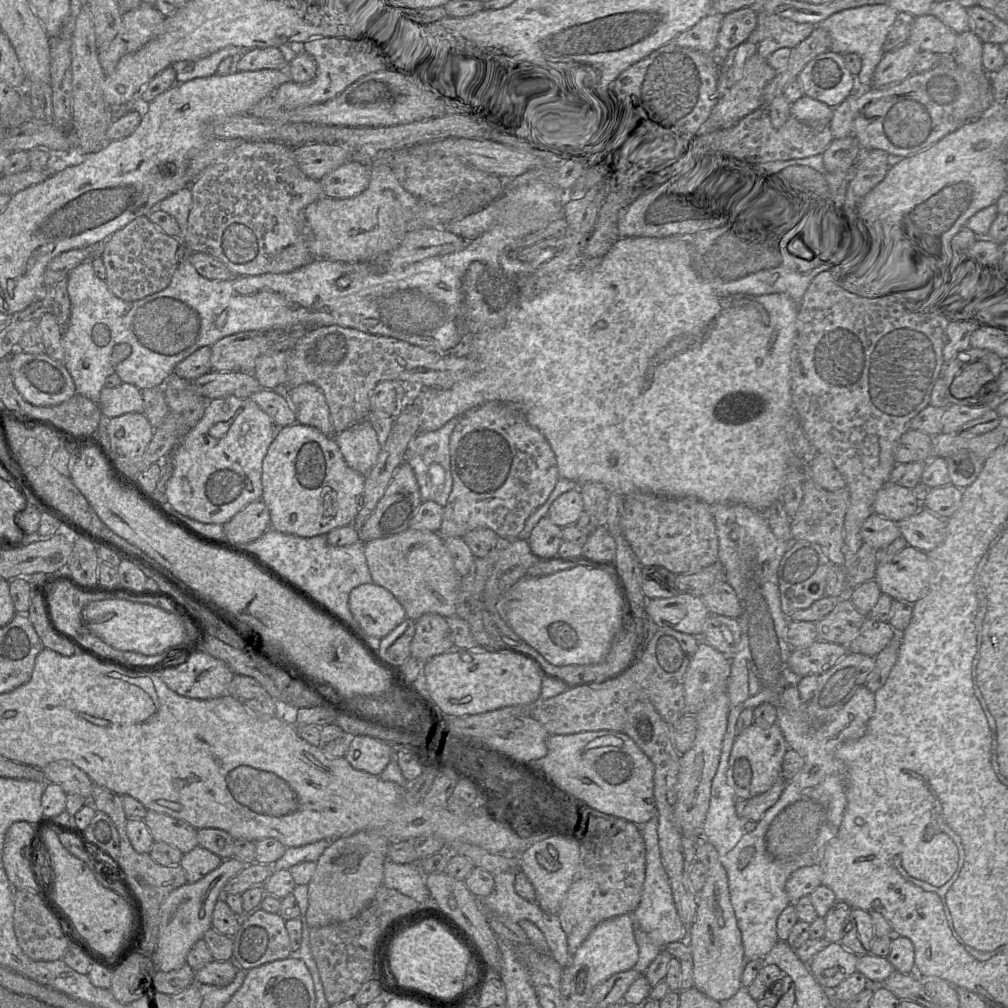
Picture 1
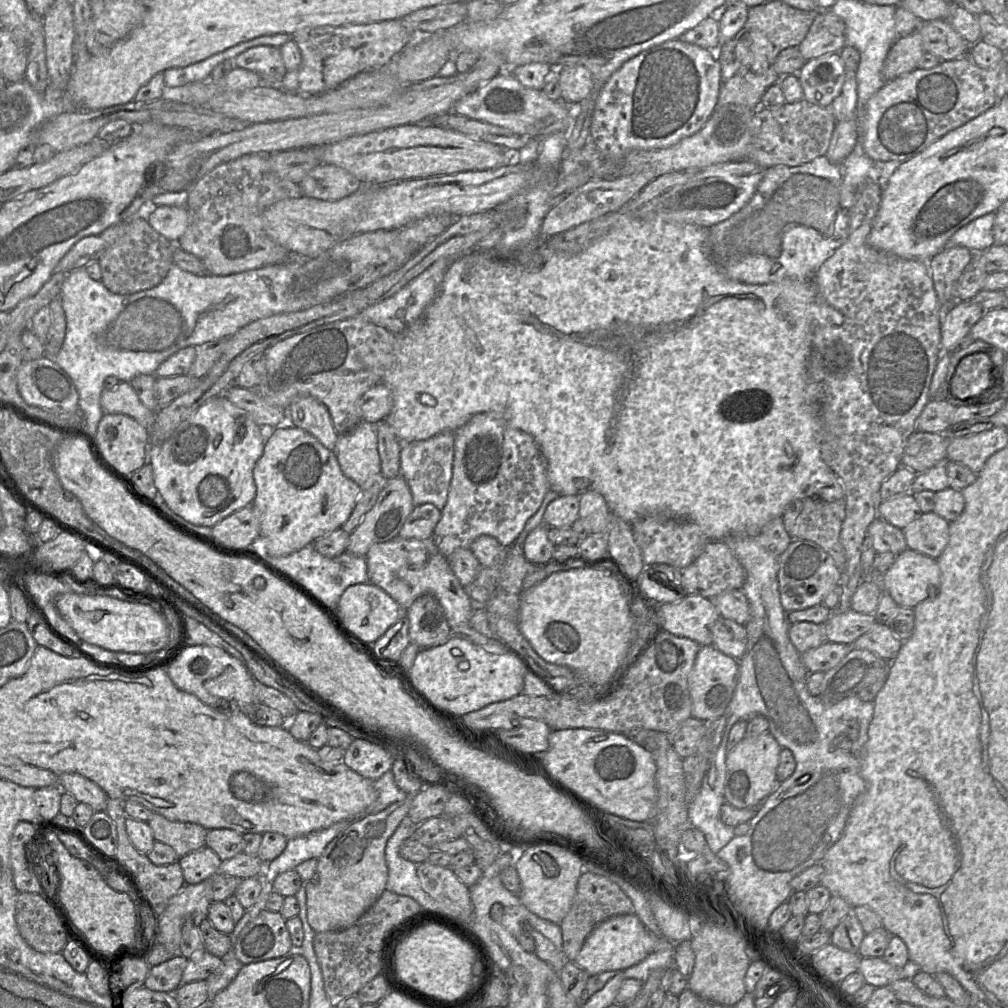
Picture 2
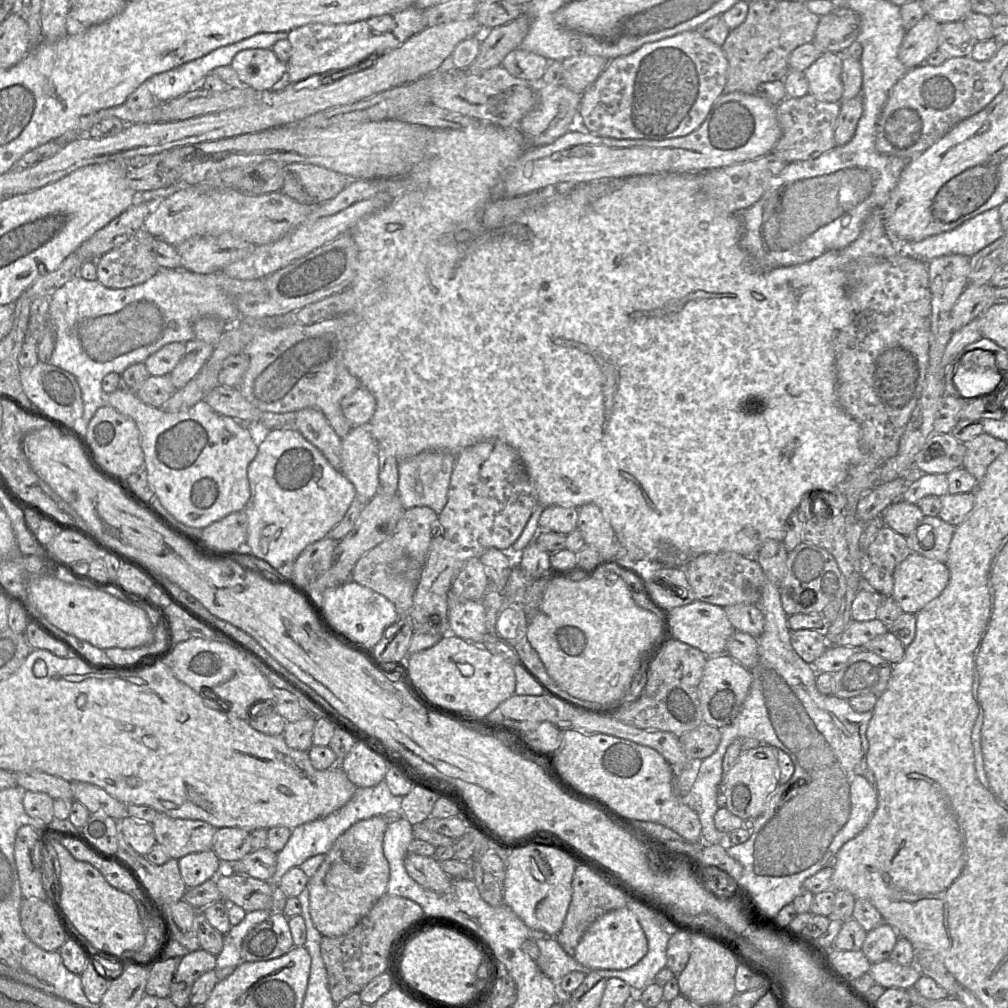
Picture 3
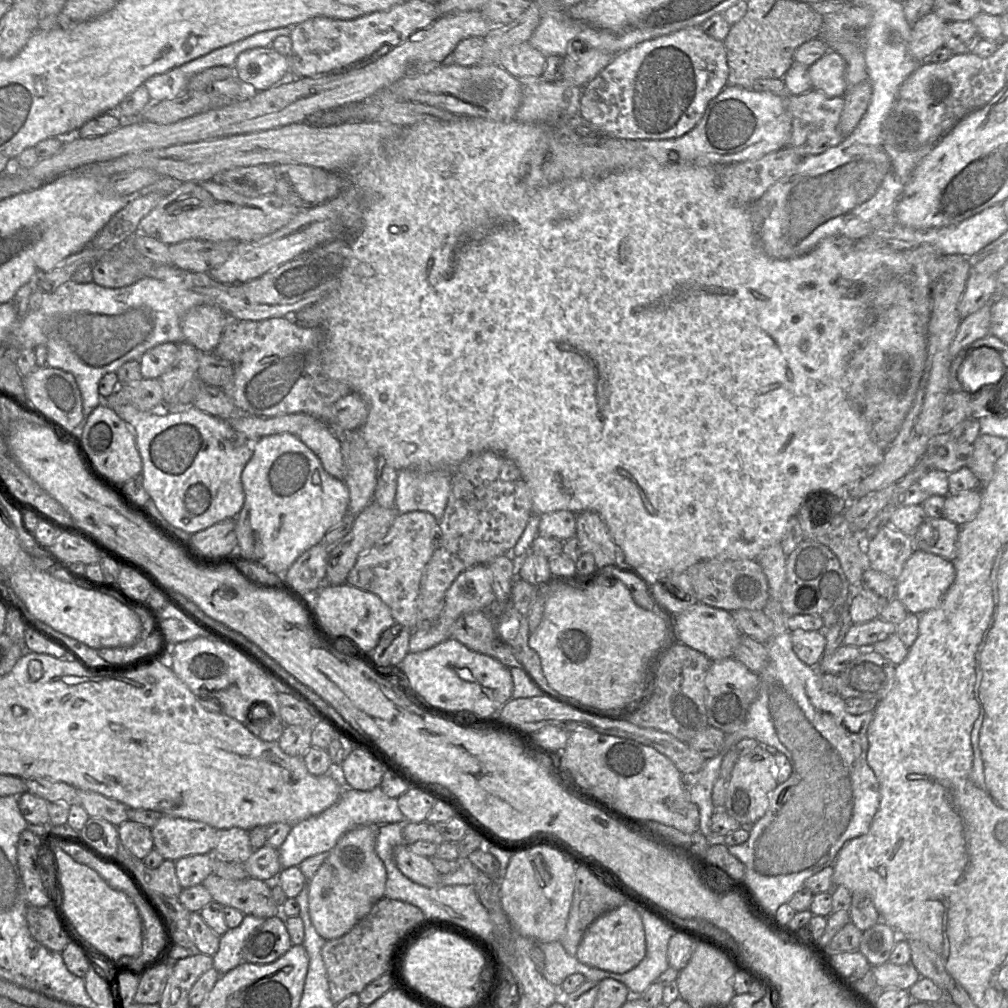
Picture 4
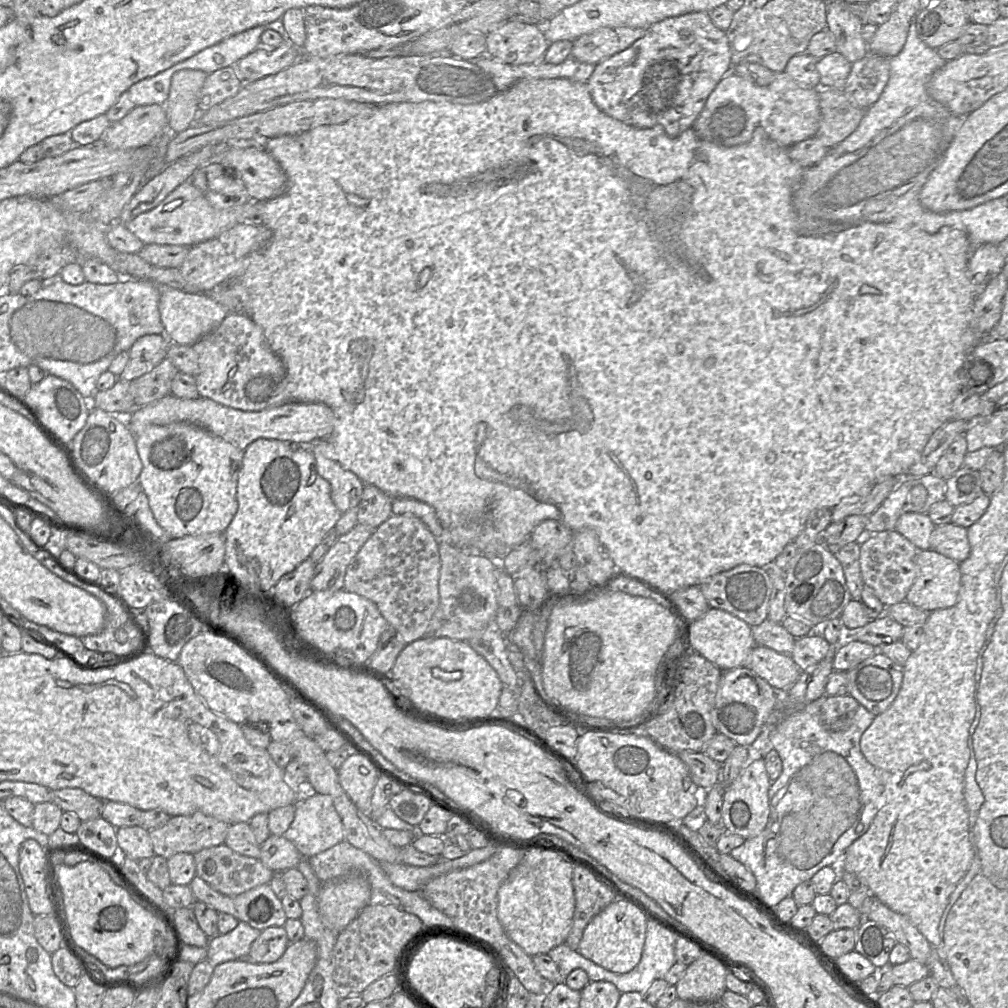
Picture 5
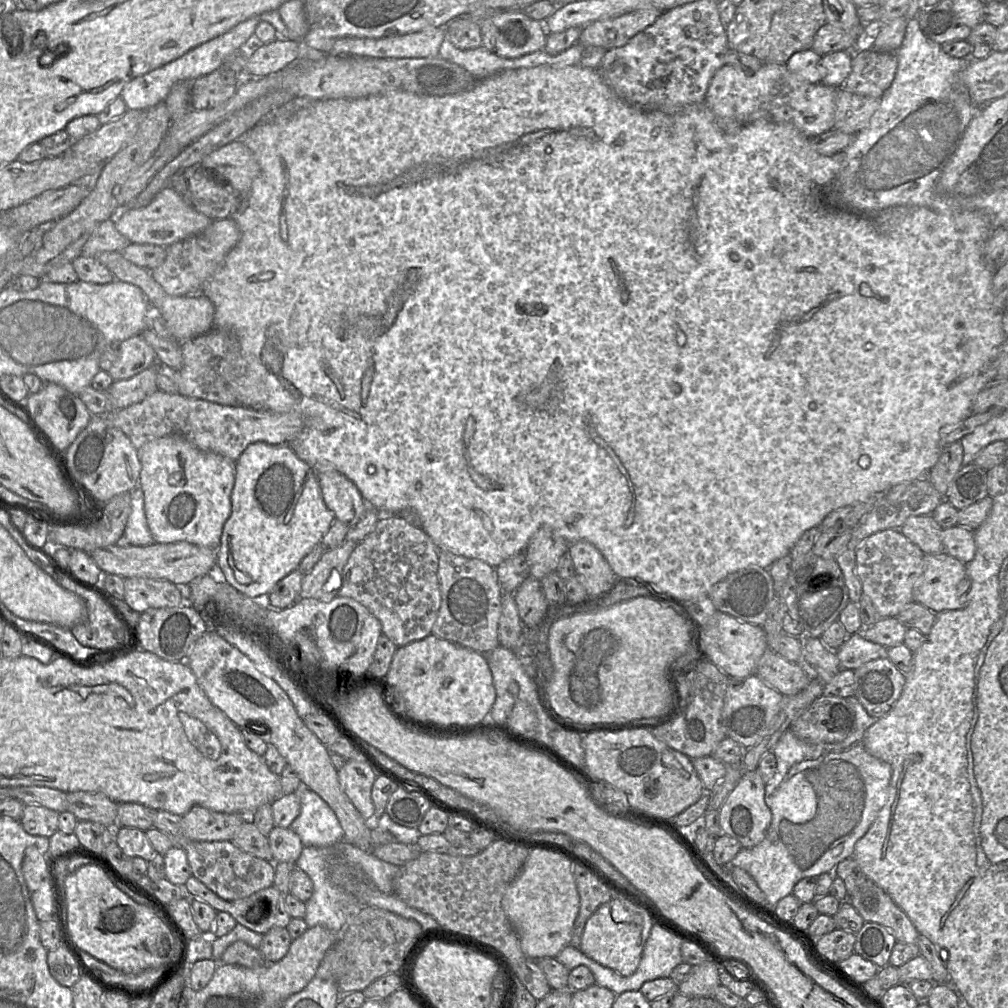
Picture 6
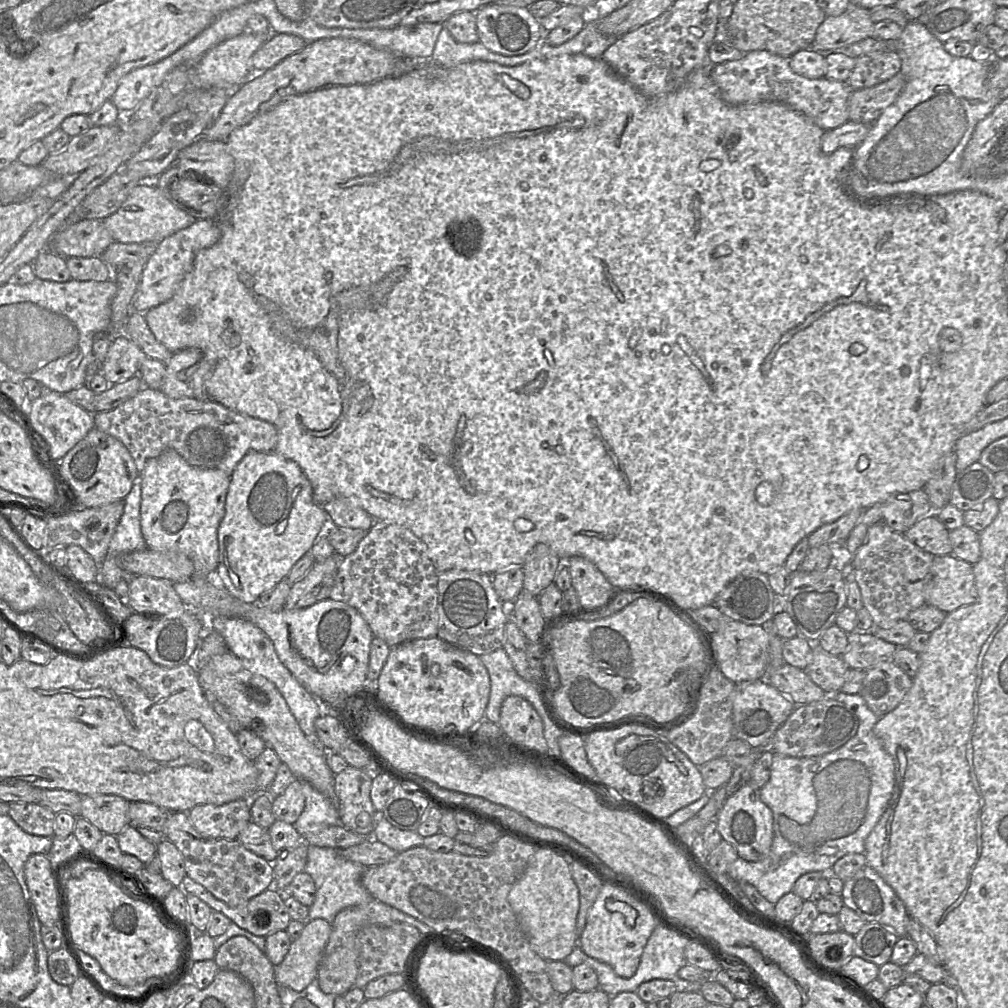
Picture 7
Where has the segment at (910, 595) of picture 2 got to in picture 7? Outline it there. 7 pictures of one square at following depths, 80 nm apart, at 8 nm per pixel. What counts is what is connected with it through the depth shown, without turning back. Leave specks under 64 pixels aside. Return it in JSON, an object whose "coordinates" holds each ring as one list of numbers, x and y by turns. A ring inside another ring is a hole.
{"coordinates":[[954,555,935,556,930,579,925,588,925,605,934,606,944,613,951,613,961,607,972,605,977,600,973,566]]}

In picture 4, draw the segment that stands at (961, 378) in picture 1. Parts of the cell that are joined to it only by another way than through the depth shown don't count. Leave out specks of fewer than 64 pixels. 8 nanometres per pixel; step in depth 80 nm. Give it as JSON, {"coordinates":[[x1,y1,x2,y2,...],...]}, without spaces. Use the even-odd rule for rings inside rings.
{"coordinates":[[987,347,969,353,959,368,958,379,964,391,973,395,978,389,1002,378,1002,362,999,354]]}

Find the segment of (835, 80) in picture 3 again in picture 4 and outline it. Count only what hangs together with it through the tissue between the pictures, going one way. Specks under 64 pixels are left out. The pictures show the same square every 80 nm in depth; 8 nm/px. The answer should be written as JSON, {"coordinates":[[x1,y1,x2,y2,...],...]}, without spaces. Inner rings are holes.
{"coordinates":[[828,51,808,68,813,89,828,97,843,96,847,89,845,62,833,51]]}

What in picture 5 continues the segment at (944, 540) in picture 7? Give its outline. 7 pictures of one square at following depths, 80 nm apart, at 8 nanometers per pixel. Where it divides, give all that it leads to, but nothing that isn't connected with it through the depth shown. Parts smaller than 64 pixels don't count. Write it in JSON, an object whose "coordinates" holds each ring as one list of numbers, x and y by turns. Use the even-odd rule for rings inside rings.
{"coordinates":[[907,512,899,517,894,529,917,549,930,549,930,536,935,528,927,513]]}

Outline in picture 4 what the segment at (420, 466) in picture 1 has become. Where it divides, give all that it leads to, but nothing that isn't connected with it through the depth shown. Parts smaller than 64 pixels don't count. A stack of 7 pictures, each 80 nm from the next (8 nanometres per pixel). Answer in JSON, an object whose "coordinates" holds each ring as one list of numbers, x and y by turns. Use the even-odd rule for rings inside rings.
{"coordinates":[[437,470,397,472,395,509,400,513,425,511,439,522,450,494,451,471]]}

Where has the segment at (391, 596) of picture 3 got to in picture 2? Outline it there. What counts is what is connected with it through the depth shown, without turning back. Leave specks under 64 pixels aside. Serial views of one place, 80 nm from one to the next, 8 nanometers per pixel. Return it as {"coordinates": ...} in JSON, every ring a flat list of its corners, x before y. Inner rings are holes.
{"coordinates":[[431,503,415,506,397,537,420,540,432,538,434,529,441,518,441,513,442,512]]}

